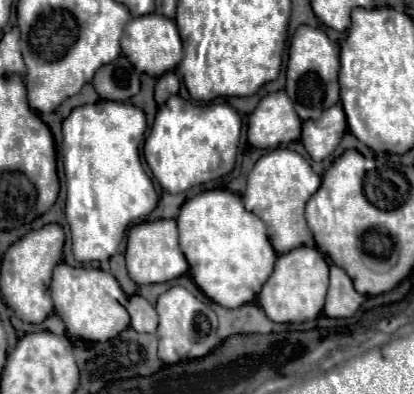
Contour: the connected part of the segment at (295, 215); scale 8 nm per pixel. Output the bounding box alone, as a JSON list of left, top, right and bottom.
[243,148,321,254]

